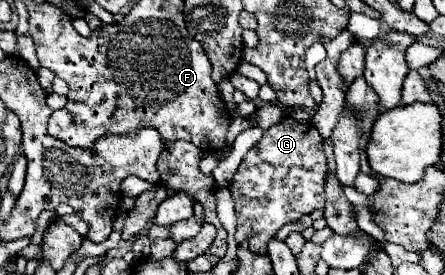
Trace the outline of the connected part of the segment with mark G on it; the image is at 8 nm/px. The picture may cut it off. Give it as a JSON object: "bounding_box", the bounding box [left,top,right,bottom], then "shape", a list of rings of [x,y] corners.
{"bounding_box":[230,116,326,254],"shape":[[[286,116],[282,122],[274,124],[272,128],[264,130],[262,140],[244,156],[232,184],[230,194],[236,204],[236,242],[244,242],[248,238],[252,252],[266,254],[268,240],[274,238],[274,234],[290,224],[300,220],[302,216],[310,214],[316,208],[324,208],[324,178],[326,178],[326,156],[322,150],[322,136],[316,130],[312,122],[298,122],[292,116]]]}

